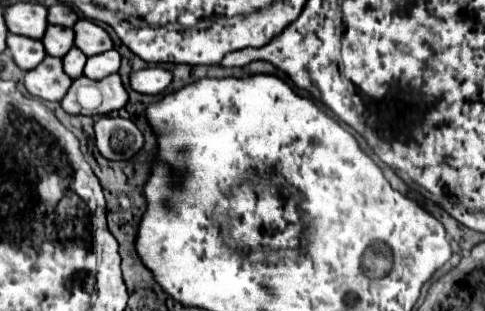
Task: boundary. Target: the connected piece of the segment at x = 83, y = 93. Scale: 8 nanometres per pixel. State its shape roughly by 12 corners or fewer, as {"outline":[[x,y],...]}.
{"outline":[[120,74],[80,76],[62,98],[68,114],[108,114],[124,108]]}

